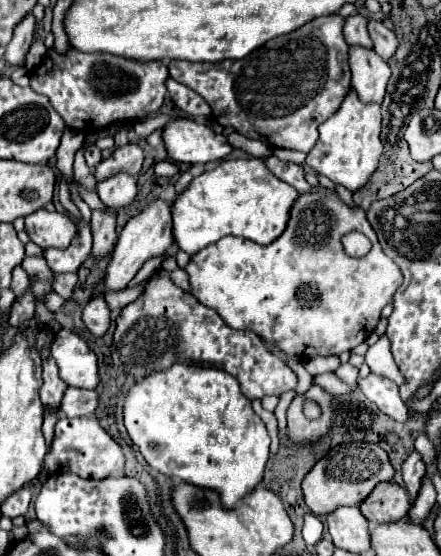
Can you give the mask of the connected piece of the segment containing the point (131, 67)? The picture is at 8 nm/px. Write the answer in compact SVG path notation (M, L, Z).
M69 46L63 54L49 48L43 64L31 72L31 88L49 98L65 126L89 130L89 126L95 124L97 130L103 130L117 122L135 122L157 112L167 94L167 78L169 66L159 60L139 62L107 52L83 54Z

